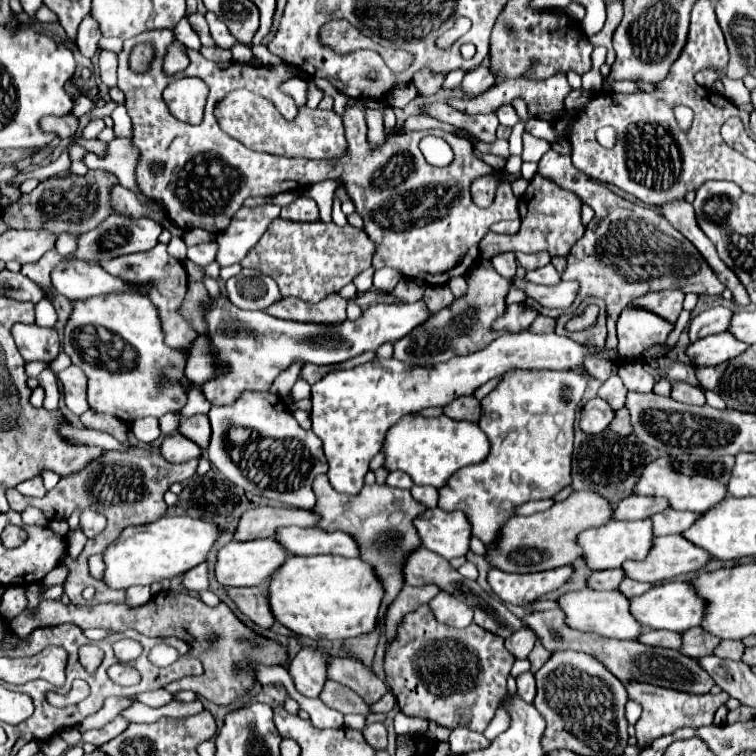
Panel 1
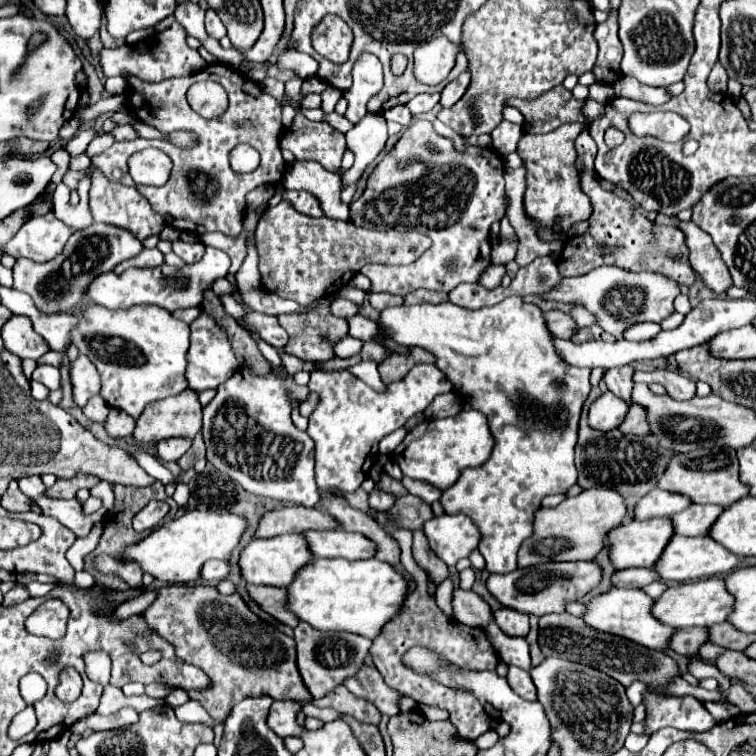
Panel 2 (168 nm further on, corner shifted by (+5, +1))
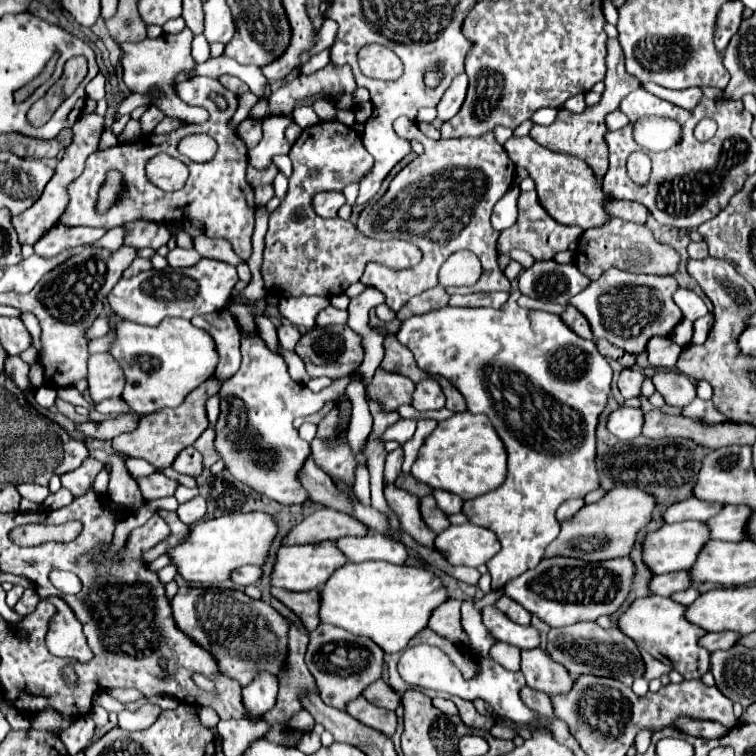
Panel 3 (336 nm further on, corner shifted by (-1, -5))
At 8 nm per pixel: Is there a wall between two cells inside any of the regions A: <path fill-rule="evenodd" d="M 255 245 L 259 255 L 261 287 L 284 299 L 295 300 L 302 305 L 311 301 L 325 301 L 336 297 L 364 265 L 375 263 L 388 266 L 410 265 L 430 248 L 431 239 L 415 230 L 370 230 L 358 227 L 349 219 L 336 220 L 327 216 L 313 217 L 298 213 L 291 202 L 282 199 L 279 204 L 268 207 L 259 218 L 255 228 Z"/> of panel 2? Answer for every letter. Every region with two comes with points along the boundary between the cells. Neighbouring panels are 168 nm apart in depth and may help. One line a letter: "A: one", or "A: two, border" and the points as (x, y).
A: one

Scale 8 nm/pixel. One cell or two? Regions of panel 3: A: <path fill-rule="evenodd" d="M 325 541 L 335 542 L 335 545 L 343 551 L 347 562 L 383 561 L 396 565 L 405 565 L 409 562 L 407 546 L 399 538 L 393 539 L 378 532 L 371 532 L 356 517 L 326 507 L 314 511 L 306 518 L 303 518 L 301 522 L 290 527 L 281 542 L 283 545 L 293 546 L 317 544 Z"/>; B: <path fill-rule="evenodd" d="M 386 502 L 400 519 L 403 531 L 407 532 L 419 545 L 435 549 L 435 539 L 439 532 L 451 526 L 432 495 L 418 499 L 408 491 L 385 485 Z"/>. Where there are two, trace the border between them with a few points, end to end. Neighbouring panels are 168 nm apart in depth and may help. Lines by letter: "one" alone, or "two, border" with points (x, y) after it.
A: two, border (371, 532), (361, 536), (340, 537), (335, 543)
B: two, border (419, 499), (418, 510), (422, 521), (436, 535)

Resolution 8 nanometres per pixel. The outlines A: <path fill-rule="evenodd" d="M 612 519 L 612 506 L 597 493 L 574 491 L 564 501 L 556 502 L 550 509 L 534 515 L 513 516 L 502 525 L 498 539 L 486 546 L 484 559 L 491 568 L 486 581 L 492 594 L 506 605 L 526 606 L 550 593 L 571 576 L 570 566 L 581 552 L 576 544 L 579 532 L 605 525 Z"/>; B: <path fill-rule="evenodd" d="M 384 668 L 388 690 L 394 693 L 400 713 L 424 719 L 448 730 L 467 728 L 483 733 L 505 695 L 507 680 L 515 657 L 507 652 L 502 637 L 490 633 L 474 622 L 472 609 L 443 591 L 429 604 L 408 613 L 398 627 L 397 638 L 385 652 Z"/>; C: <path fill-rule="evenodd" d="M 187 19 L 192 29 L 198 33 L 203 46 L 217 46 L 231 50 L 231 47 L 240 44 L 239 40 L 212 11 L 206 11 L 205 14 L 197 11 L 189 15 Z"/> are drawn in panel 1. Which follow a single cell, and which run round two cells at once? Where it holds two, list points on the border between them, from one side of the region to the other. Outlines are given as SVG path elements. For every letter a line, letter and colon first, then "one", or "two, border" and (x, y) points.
A: two, border (569, 566), (564, 565), (527, 573), (507, 572), (501, 568), (492, 568)
B: two, border (428, 604), (432, 615), (437, 620), (450, 626), (464, 627), (470, 622), (474, 622)
C: two, border (205, 14), (204, 17), (209, 33), (215, 45)

